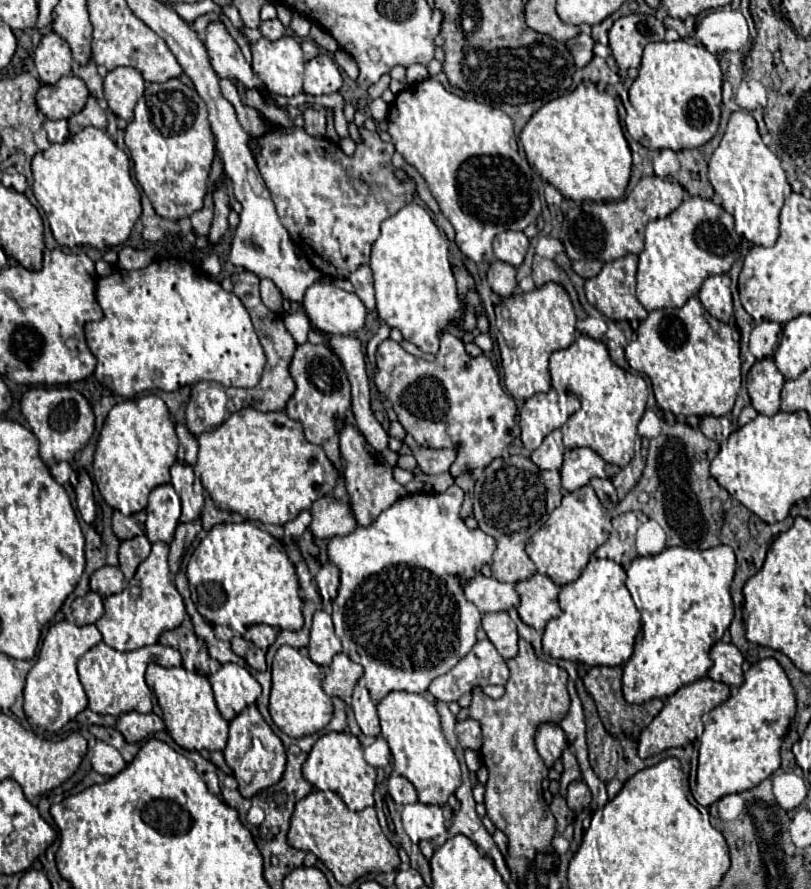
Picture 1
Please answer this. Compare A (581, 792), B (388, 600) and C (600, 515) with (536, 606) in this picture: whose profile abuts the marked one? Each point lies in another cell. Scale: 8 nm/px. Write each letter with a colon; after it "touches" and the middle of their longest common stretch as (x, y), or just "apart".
A: apart
B: apart
C: touches (549, 577)

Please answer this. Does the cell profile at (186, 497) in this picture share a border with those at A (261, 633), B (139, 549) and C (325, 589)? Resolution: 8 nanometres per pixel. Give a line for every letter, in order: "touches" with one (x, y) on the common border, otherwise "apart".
A: apart
B: apart
C: apart

